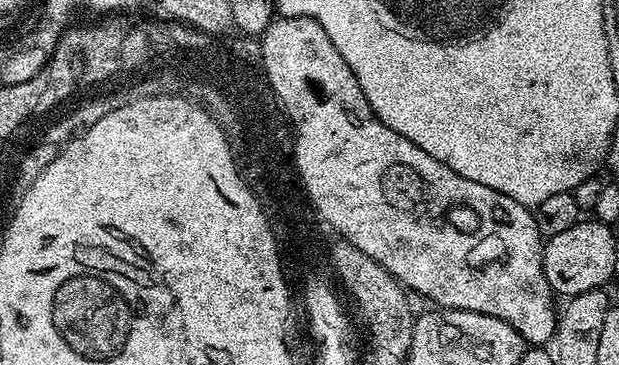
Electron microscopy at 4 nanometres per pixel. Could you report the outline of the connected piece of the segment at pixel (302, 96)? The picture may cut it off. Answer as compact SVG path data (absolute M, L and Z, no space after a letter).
M287 16L274 19L268 30L260 37L259 43L261 43L261 64L265 67L264 79L272 88L273 95L279 102L283 102L283 106L287 106L291 115L297 119L297 133L300 135L297 150L299 170L305 172L305 184L311 186L313 191L316 215L322 216L338 232L337 236L342 241L358 247L363 254L367 254L368 258L379 262L380 266L385 267L408 291L418 292L427 301L443 308L458 308L499 318L512 326L524 338L526 345L548 345L557 332L558 313L555 308L553 312L555 293L553 287L547 282L543 270L541 257L543 237L537 225L536 215L519 202L515 202L515 198L507 198L507 194L499 194L499 190L491 190L491 186L483 186L479 182L471 182L471 178L463 178L463 174L455 174L451 166L439 162L439 158L431 158L431 154L427 154L427 150L419 150L415 142L407 142L403 134L395 134L391 126L387 126L373 113L351 66L347 66L343 54L335 50L331 38L327 38L323 26L319 26L317 20L312 20L310 16Z

